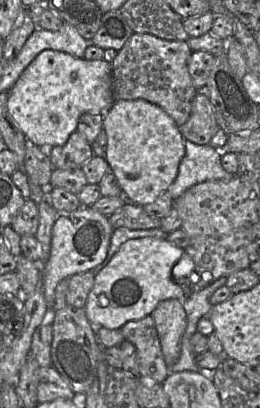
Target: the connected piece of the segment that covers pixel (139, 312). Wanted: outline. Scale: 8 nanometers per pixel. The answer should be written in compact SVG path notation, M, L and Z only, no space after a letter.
M140 237L124 242L108 264L95 276L83 308L90 323L94 327L121 329L128 321L151 315L161 301L178 299L183 305L186 296L190 295L192 275L198 275L194 266L190 275L181 280L176 277L177 272L173 276L173 269L183 254L184 249L166 239Z

